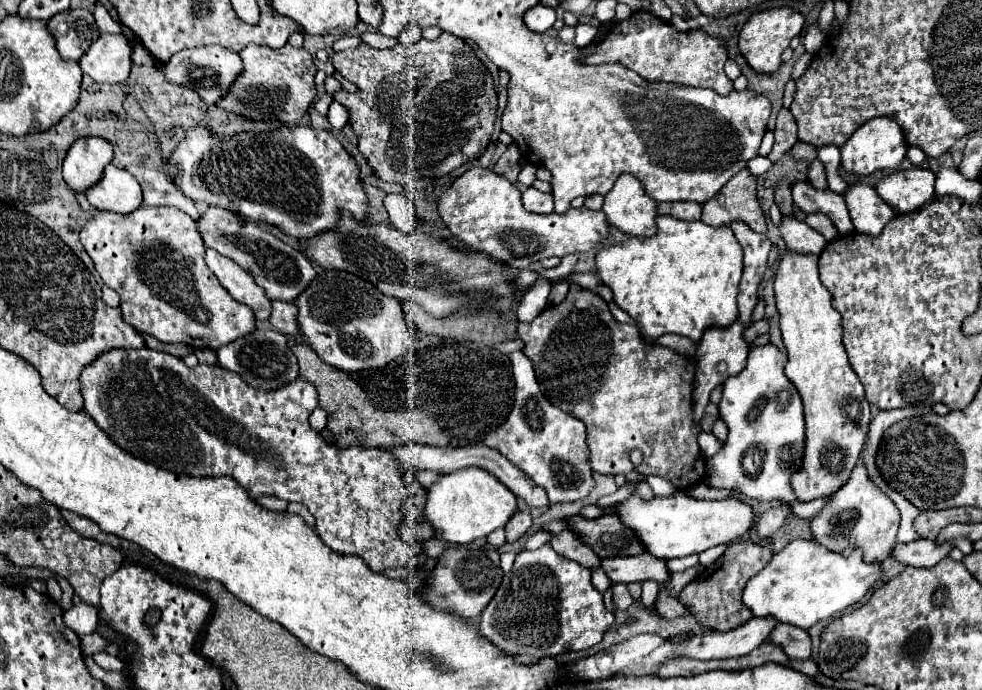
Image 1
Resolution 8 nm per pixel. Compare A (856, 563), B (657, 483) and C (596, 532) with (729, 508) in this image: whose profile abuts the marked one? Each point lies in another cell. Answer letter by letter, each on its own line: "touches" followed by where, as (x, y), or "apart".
A: apart
B: touches (665, 495)
C: touches (631, 530)

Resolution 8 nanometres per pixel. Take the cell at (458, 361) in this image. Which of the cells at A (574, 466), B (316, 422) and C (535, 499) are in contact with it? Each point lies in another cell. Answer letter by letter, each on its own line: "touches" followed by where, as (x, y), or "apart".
A: touches (513, 399)
B: touches (326, 413)
C: touches (434, 445)

